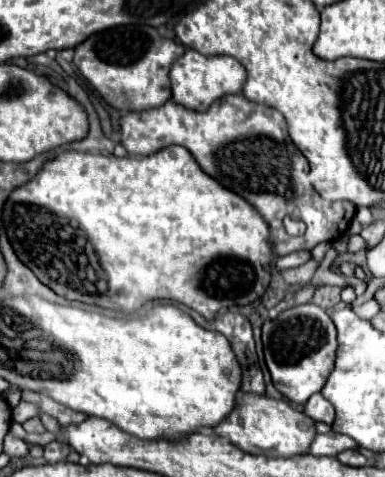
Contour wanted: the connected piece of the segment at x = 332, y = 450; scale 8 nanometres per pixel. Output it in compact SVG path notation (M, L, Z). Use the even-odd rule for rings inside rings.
M326 433L326 435L316 435L312 445L308 447L308 455L314 455L314 457L336 457L340 451L346 451L346 449L356 449L358 443L354 443L354 439L350 439L348 435L342 435L342 433Z

